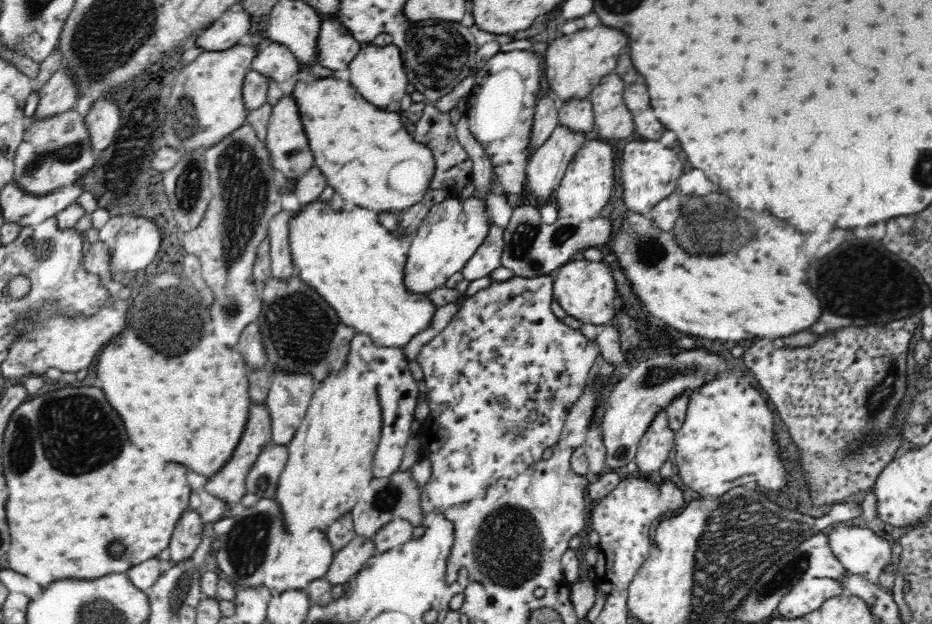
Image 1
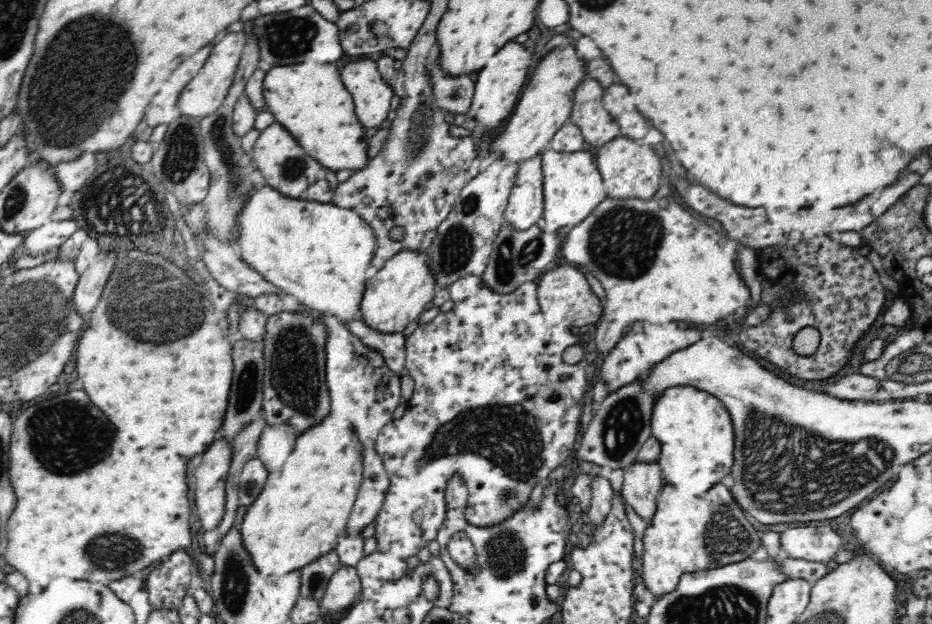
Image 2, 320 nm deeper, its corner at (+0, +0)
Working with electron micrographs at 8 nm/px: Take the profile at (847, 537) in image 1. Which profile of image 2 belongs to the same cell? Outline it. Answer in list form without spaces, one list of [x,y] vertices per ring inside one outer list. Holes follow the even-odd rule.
[[[806,526],[784,530],[780,534],[779,545],[790,559],[830,565],[842,549],[842,538],[830,526]]]

